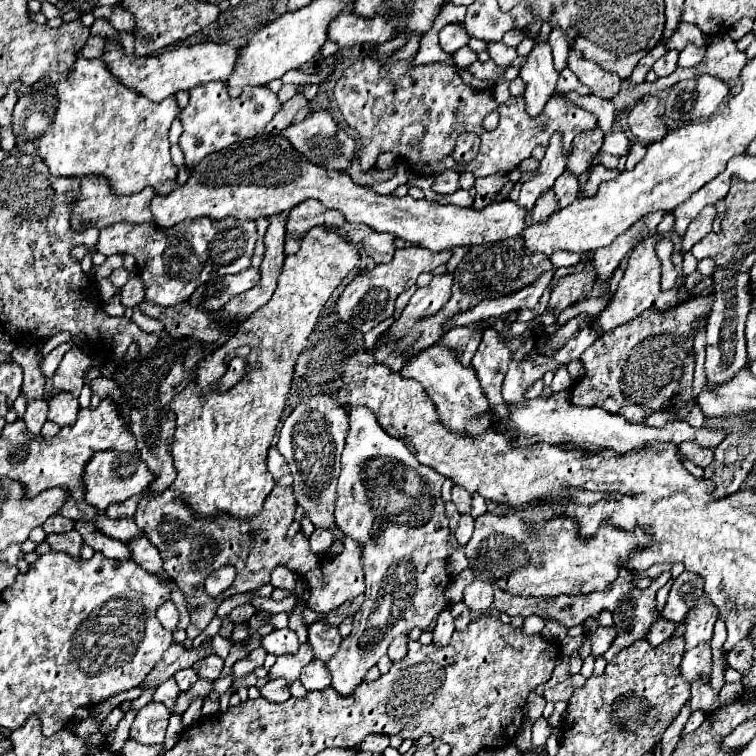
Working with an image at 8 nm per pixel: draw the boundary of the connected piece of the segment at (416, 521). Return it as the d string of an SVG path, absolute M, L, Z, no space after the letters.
M368 407L348 409L350 425L346 445L342 451L342 471L338 477L338 497L334 509L334 521L344 535L352 537L362 547L362 569L366 579L364 603L354 615L354 627L348 637L342 639L340 649L326 663L332 673L332 689L348 697L364 681L364 675L376 661L386 655L390 641L402 633L410 633L414 627L426 631L432 627L436 615L448 605L444 591L450 585L446 571L448 563L448 519L444 513L444 501L440 499L440 487L444 477L434 469L422 465L402 439L390 437L376 421Z

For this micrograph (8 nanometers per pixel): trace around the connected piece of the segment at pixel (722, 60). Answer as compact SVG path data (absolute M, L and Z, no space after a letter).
M728 33L716 35L710 39L706 47L706 55L698 65L692 68L678 67L671 75L656 79L654 85L656 89L664 91L677 82L708 73L712 77L720 77L728 81L732 95L736 95L740 91L740 71L746 61L748 61L746 53L736 49L736 41Z

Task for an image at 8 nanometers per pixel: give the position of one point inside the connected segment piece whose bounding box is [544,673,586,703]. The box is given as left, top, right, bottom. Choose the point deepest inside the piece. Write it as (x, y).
(562, 691)

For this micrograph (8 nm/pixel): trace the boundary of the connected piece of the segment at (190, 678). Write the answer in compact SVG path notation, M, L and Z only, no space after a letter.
M180 669L180 671L176 671L174 679L176 679L180 691L188 691L196 683L198 677L196 677L196 673L192 669Z

